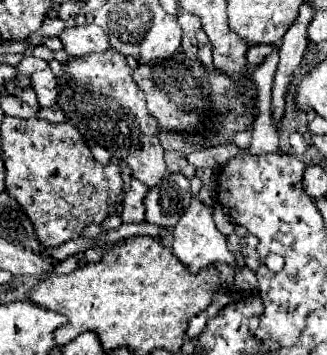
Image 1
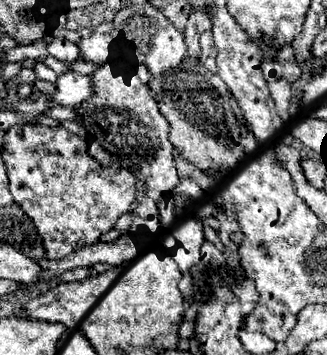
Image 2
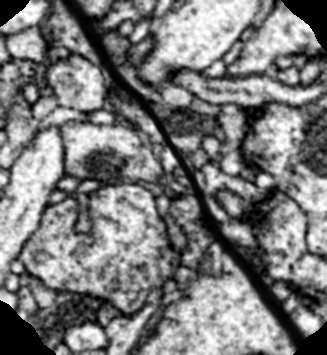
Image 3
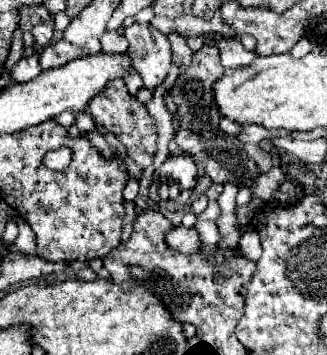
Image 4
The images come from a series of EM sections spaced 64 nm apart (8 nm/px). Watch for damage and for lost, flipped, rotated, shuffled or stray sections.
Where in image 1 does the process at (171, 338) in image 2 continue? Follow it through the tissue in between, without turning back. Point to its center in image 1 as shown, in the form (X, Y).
(140, 297)

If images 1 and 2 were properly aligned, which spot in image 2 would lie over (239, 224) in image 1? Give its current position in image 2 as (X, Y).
(224, 210)

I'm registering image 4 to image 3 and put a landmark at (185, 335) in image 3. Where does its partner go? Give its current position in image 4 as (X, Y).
(62, 308)

